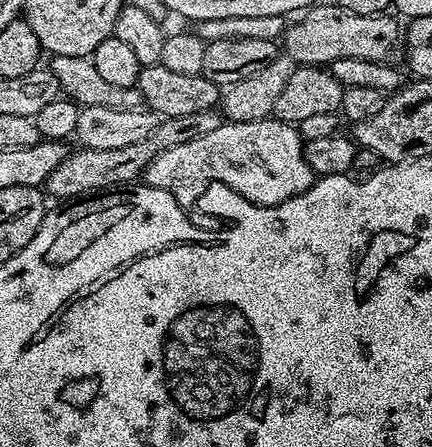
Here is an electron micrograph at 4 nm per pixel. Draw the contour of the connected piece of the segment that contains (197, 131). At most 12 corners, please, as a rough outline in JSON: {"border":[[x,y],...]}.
{"border":[[218,109],[164,118],[138,144],[68,153],[47,178],[55,200],[136,181],[161,152],[209,136]]}

